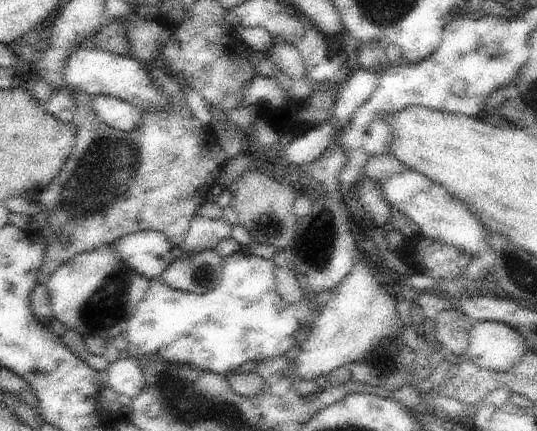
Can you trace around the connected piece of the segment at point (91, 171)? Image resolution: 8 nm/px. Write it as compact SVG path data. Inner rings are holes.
M148 64L145 68L147 72L150 72L150 76L152 76L152 80L154 80L154 86L158 86L158 88L164 92L164 96L168 98L168 106L166 106L164 110L160 110L160 112L152 112L152 110L148 112L148 110L144 110L144 112L142 112L142 122L140 122L140 126L132 132L119 131L108 126L98 114L96 114L94 108L90 106L92 95L86 94L86 92L74 92L70 86L67 86L68 90L71 90L72 94L76 96L77 109L76 114L74 114L73 122L74 126L76 126L76 142L60 174L58 174L58 176L46 187L46 190L40 192L36 197L38 204L42 204L44 210L48 210L48 212L46 212L47 214L45 214L45 219L48 218L48 220L46 220L48 224L44 226L46 228L40 230L41 235L46 238L46 254L44 255L42 266L40 266L37 276L37 281L40 285L45 285L48 280L50 280L55 270L58 270L64 262L70 260L70 258L74 258L77 254L99 249L102 245L110 246L116 244L116 242L122 240L126 234L134 234L134 232L146 229L162 232L162 234L172 242L172 246L175 246L178 251L178 248L184 244L184 238L186 238L188 234L194 216L197 215L196 212L198 212L200 206L206 202L206 194L208 194L210 188L214 186L214 183L217 182L218 177L224 170L225 164L227 163L226 160L228 159L226 152L224 152L224 148L222 148L220 142L218 142L213 126L204 124L192 110L190 110L186 102L186 96L182 90L180 90L180 85L170 76L170 74L168 74L166 68L162 68L162 66L158 66L158 64Z

